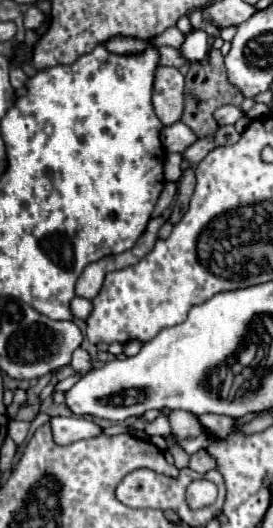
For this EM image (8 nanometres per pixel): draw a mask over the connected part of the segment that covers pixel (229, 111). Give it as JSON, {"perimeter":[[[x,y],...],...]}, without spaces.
{"perimeter":[[[226,105],[214,111],[214,119],[218,119],[218,125],[234,125],[240,117],[242,117],[242,109],[234,105]]]}

